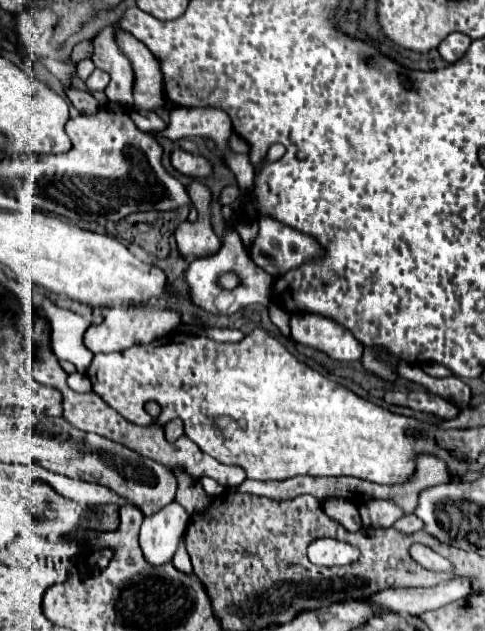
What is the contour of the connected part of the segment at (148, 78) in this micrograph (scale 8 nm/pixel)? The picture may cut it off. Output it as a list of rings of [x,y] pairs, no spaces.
[[[119,31],[117,43],[135,69],[135,107],[157,111],[163,105],[163,79],[157,59],[133,35]]]

